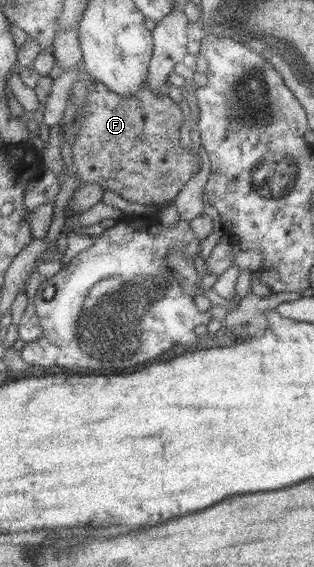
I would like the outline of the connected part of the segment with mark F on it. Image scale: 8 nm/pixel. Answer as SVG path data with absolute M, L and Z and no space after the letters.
M94 80L93 85L88 88L86 102L77 122L79 127L71 146L76 174L84 183L100 182L105 185L106 190L113 191L128 201L153 207L173 201L181 192L182 186L199 171L196 161L202 161L201 152L180 147L179 129L183 123L183 114L178 104L174 103L164 90L152 95L146 81L143 81L132 98L126 98Z

